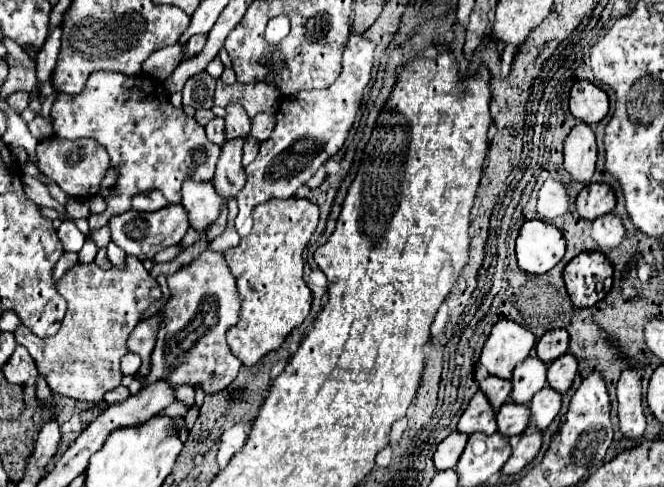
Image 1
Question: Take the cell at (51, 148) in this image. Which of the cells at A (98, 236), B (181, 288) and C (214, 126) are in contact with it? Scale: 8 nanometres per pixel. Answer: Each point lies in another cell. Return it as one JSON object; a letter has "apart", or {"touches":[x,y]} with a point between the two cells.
{"A":"apart","B":"apart","C":"apart"}

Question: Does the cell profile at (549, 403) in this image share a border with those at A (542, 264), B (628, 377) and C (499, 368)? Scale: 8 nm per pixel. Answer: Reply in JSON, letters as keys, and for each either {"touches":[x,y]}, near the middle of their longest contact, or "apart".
{"A":"apart","B":"apart","C":"apart"}

